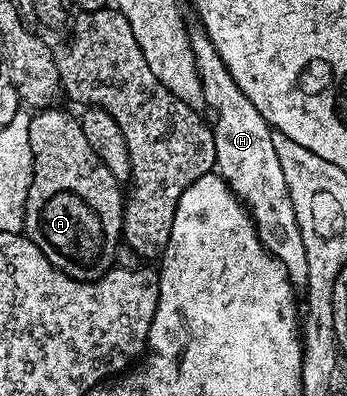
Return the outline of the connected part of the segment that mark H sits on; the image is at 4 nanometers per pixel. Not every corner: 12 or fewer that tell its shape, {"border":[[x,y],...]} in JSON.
{"border":[[188,29],[215,170],[261,244],[306,287],[309,260],[269,123],[213,40]]}

